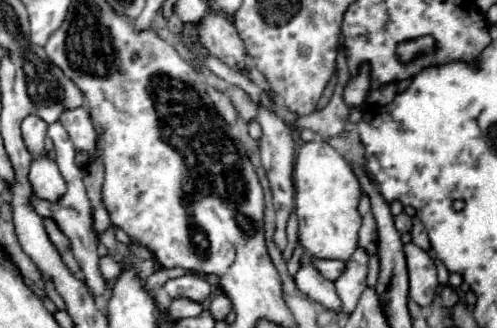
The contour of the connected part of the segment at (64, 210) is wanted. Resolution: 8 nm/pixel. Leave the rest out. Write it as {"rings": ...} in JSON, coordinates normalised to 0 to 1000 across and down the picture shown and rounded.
{"rings":[[[105,375],[105,381],[97,381],[97,418],[109,430],[109,448],[113,448],[113,497],[117,497],[117,509],[121,509],[121,527],[125,527],[125,540],[129,540],[129,552],[133,552],[137,582],[133,582],[133,595],[129,595],[121,613],[113,613],[113,619],[85,613],[85,607],[76,607],[72,595],[64,595],[60,619],[64,619],[64,637],[68,637],[80,662],[89,662],[89,668],[101,662],[101,668],[125,698],[125,710],[137,723],[141,759],[145,759],[153,796],[157,796],[161,814],[165,814],[169,857],[173,857],[181,893],[185,893],[189,905],[197,905],[197,899],[205,899],[205,893],[213,887],[213,857],[205,851],[205,838],[201,838],[201,826],[197,826],[197,771],[193,771],[193,753],[197,753],[197,710],[193,710],[193,698],[189,698],[189,686],[185,686],[185,625],[181,625],[181,607],[173,601],[173,576],[169,576],[169,521],[149,497],[153,454],[149,454],[149,442],[145,442],[145,430],[141,430],[133,393],[125,387],[125,375]]]}

